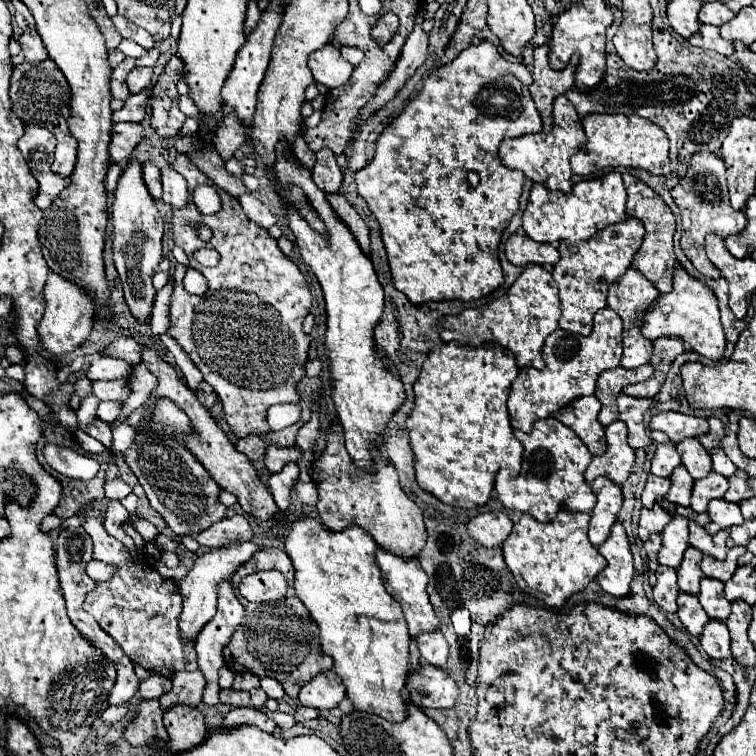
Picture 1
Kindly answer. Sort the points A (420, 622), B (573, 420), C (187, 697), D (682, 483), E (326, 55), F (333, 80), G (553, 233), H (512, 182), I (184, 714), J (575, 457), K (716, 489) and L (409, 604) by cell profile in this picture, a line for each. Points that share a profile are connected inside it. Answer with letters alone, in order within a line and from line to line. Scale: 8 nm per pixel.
A L
B
C
D
E F
G
H
I
J
K

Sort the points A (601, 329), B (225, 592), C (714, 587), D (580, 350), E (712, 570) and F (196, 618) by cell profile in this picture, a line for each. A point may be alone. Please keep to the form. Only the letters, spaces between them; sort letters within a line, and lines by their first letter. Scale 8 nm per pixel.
A D
B
C
E
F

